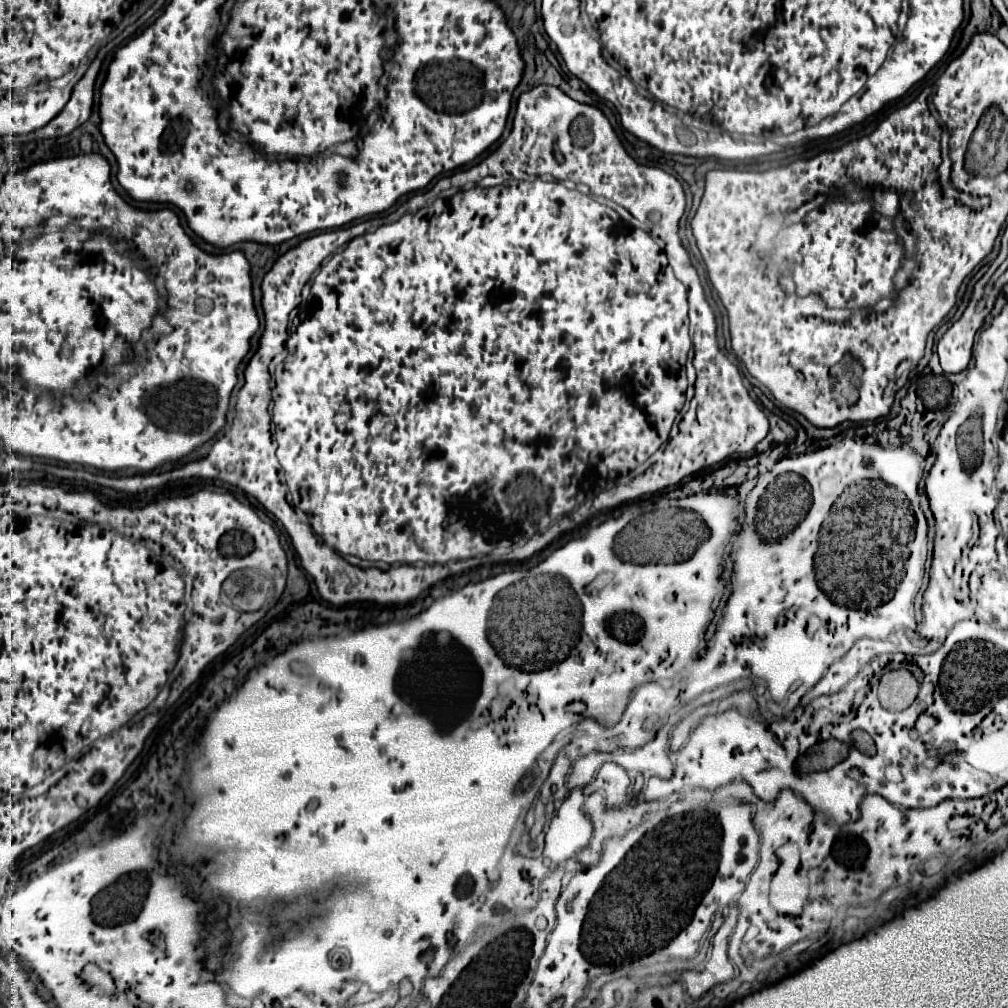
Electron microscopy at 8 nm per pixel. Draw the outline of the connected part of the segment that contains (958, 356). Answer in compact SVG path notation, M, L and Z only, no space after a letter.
M971 295L969 307L961 315L961 319L953 323L937 343L937 353L945 373L961 373L963 369L967 369L975 333L991 313L995 297L997 295Z

